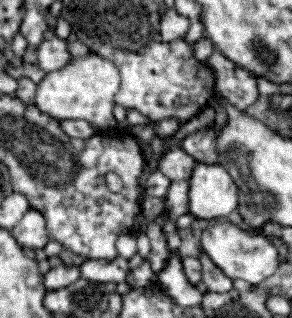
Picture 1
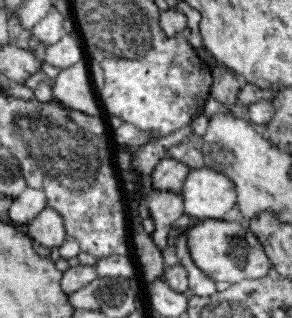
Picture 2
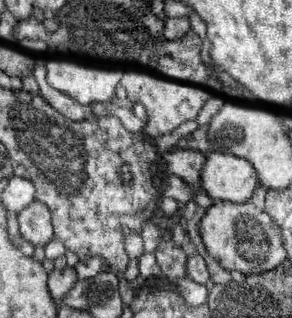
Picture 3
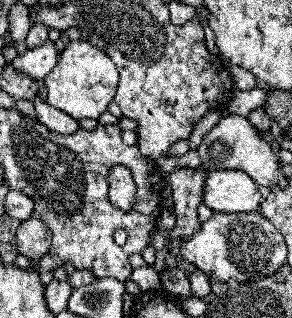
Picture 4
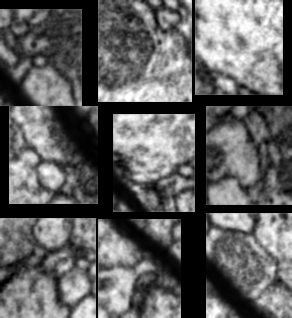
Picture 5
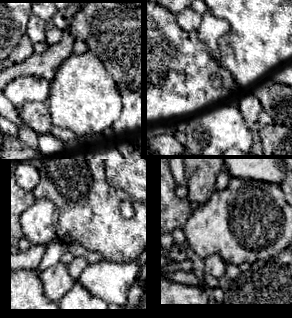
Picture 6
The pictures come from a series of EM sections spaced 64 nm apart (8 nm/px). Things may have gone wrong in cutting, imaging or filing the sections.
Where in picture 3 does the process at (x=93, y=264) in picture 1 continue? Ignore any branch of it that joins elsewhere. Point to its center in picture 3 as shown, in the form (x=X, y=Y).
(x=86, y=270)

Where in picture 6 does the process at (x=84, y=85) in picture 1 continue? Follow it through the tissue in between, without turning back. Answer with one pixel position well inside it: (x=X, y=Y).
(x=85, y=99)

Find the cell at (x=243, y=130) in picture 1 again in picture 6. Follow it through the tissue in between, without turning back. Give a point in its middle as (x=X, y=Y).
(x=217, y=127)

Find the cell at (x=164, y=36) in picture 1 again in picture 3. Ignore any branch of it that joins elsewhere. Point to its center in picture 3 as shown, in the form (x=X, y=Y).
(x=176, y=29)

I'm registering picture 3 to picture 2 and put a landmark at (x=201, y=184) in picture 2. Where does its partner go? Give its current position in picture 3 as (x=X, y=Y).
(x=215, y=167)

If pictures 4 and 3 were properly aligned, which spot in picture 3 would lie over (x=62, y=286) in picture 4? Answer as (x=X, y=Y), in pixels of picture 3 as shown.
(x=64, y=279)

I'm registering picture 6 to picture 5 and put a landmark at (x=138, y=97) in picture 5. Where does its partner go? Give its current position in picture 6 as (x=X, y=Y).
(x=170, y=94)

